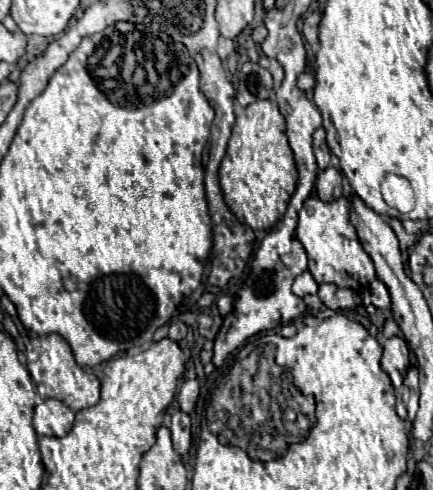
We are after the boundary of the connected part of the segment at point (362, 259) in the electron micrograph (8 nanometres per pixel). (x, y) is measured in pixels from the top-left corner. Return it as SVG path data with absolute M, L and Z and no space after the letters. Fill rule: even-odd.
M310 196L298 216L296 238L308 252L308 270L312 272L318 284L336 284L340 288L350 288L354 292L362 292L368 288L368 282L376 276L372 258L364 252L356 228L350 222L350 200L338 198L330 204L320 202L316 196Z

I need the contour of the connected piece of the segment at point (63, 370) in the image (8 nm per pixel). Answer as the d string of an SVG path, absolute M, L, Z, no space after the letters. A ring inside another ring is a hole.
M58 334L32 340L32 348L28 350L28 372L36 388L40 388L42 398L56 398L74 412L94 406L100 400L100 380L76 364L68 342Z

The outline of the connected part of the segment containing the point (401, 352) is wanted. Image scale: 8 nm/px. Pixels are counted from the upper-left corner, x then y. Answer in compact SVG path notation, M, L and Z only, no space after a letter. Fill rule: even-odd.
M392 336L384 342L384 354L382 354L380 366L390 376L394 388L400 388L404 374L410 366L410 350L408 350L408 344L404 338Z

